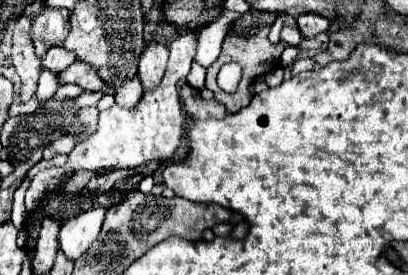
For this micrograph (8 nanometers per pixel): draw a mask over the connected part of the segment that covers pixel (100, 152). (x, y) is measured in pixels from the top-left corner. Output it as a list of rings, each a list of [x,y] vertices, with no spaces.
[[[186,31],[186,33],[178,35],[172,41],[168,69],[166,69],[164,79],[158,85],[158,89],[154,89],[152,93],[144,93],[142,101],[138,103],[138,107],[134,111],[126,111],[118,105],[114,105],[108,111],[102,111],[98,133],[88,137],[82,143],[76,143],[76,147],[68,155],[68,161],[62,167],[48,167],[48,169],[38,171],[32,177],[30,187],[26,189],[26,211],[32,211],[36,207],[36,203],[44,199],[42,195],[54,191],[66,175],[76,173],[80,169],[88,169],[88,171],[134,169],[134,167],[140,167],[150,161],[162,163],[162,161],[172,159],[174,149],[182,141],[182,125],[184,125],[184,113],[182,113],[180,97],[178,97],[178,83],[182,79],[186,79],[186,75],[190,71],[190,63],[196,53],[196,43],[198,41],[196,41],[194,31]]]

